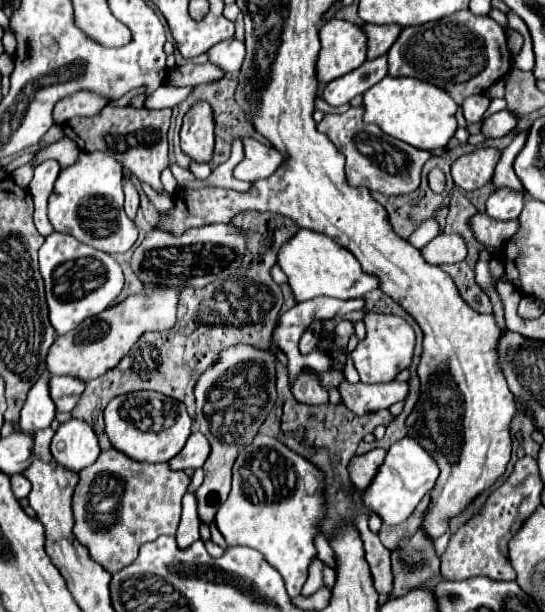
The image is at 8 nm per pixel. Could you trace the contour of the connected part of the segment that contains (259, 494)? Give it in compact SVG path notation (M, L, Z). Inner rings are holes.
M256 435L238 455L232 473L232 491L216 513L220 533L228 545L246 545L260 551L284 577L288 595L300 595L308 577L308 565L316 555L314 535L318 521L324 515L322 471L274 437Z

